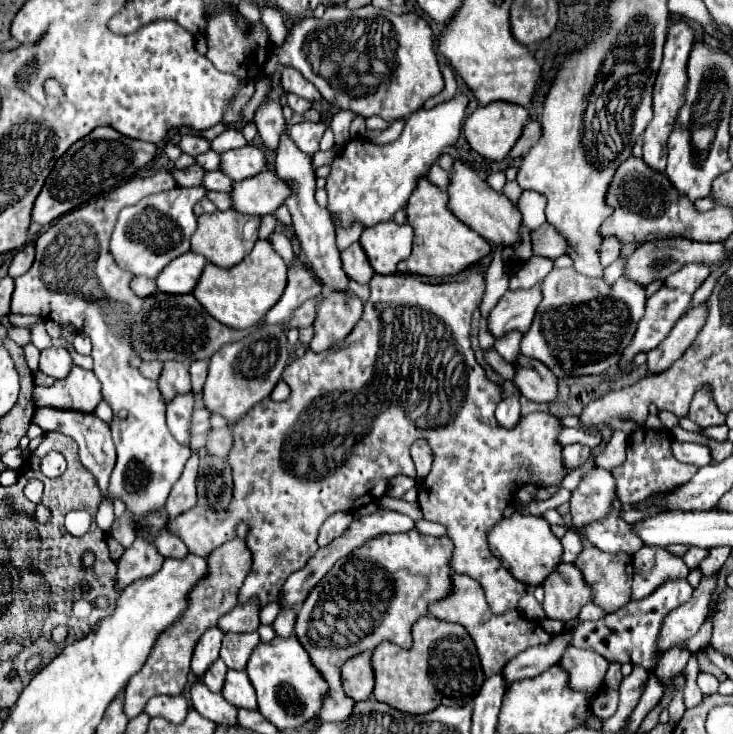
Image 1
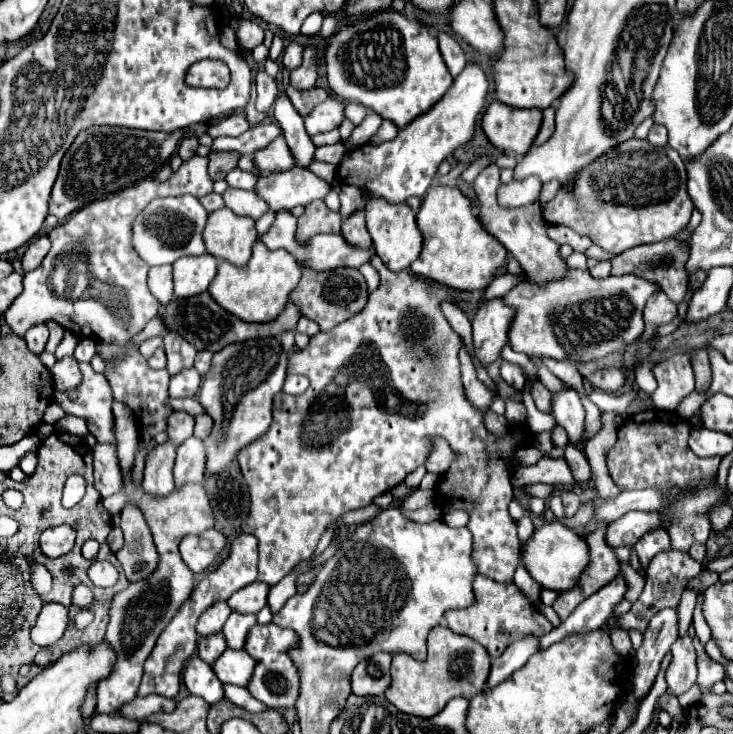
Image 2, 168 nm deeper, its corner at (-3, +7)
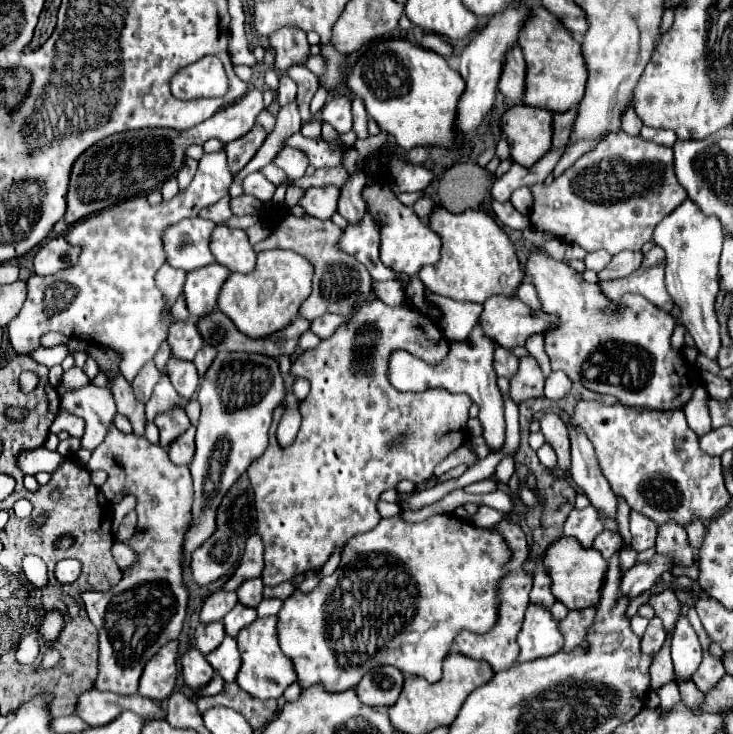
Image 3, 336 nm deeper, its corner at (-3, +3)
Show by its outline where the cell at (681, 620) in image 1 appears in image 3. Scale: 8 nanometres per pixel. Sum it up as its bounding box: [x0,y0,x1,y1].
[641,617,665,653]

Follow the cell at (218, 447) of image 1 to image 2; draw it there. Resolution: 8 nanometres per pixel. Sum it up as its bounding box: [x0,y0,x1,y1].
[195,415,213,441]

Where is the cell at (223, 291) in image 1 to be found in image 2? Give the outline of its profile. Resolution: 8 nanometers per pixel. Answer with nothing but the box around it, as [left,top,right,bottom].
[207,241,301,323]

